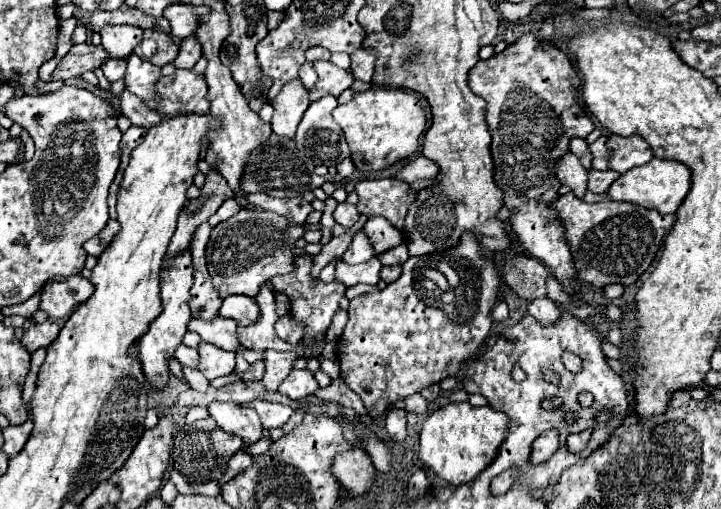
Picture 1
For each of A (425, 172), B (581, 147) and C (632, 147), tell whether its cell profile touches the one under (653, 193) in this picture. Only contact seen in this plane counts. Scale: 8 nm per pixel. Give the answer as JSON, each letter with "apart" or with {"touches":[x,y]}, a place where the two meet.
{"A":"apart","B":"apart","C":{"touches":[637,166]}}

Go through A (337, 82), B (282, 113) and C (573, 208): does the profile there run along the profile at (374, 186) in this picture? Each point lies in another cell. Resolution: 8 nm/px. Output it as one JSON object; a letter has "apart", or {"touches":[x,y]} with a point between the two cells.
{"A":"apart","B":"apart","C":"apart"}

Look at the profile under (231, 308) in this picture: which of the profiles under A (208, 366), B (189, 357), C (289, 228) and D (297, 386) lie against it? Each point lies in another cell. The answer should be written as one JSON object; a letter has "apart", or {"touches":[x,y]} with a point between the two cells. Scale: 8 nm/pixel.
{"A":"apart","B":"apart","C":{"touches":[239,294]},"D":"apart"}

